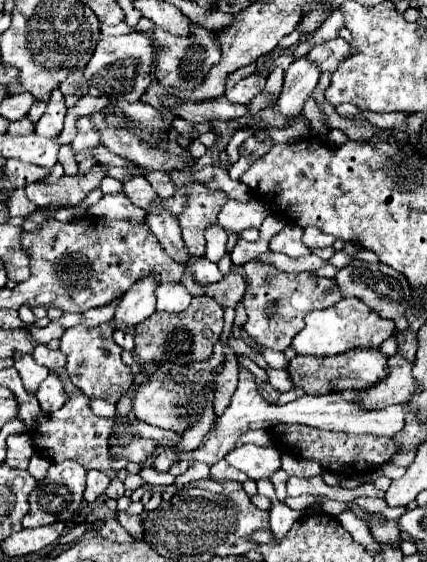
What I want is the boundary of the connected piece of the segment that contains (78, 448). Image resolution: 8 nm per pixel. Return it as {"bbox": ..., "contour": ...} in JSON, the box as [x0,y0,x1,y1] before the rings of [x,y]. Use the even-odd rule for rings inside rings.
{"bbox":[30,368,128,478],"contour":[[[50,368],[50,372],[58,374],[60,380],[62,380],[62,386],[64,386],[64,392],[68,396],[66,404],[56,410],[54,414],[50,414],[50,418],[44,422],[44,424],[38,424],[32,432],[30,432],[30,438],[38,450],[38,454],[42,454],[44,458],[52,460],[52,462],[64,462],[64,460],[76,460],[80,462],[86,470],[90,468],[96,468],[96,470],[102,470],[106,472],[106,476],[114,478],[120,470],[124,470],[124,466],[128,464],[124,458],[118,460],[118,458],[110,458],[108,454],[108,438],[112,434],[112,426],[114,426],[114,420],[108,420],[108,418],[98,418],[92,414],[90,410],[90,398],[86,394],[82,394],[82,390],[78,390],[72,380],[70,380],[70,374],[66,368]]]}

